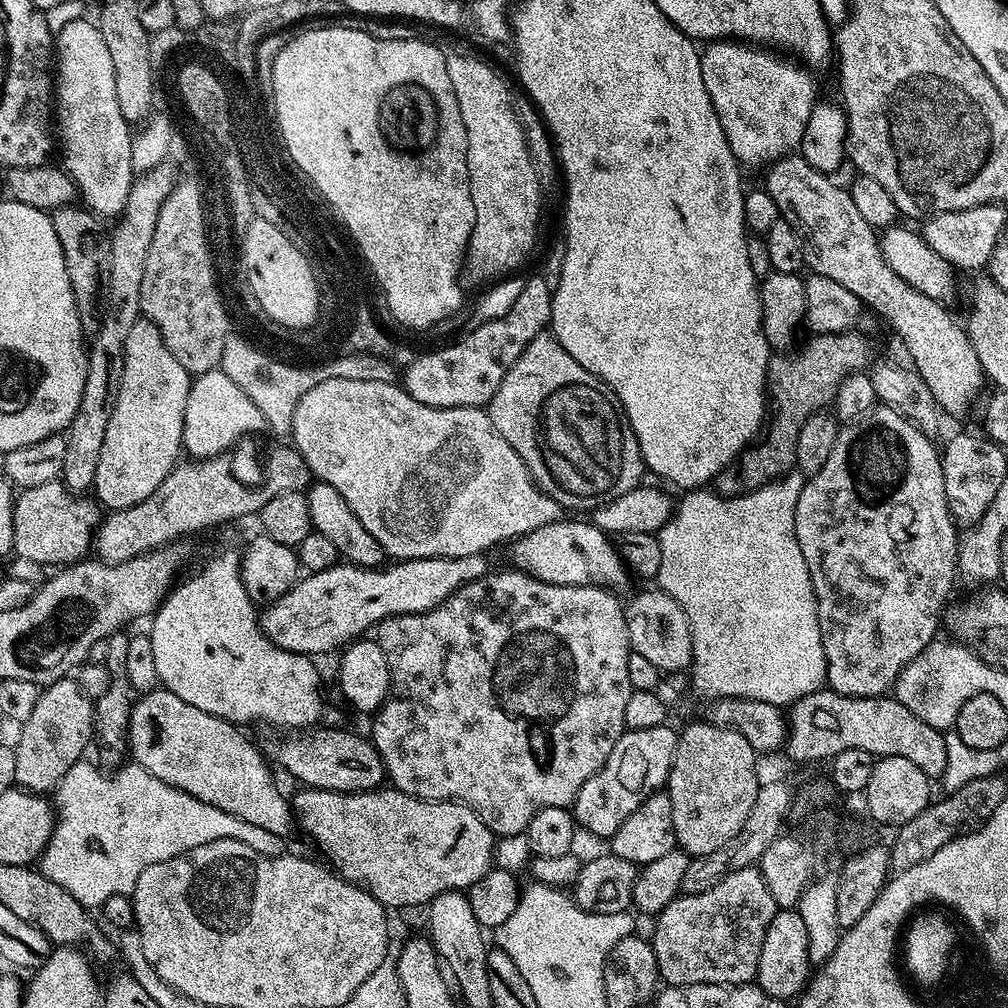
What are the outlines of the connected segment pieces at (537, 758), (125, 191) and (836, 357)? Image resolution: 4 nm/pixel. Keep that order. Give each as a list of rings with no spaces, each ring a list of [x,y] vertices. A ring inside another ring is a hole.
[[[489,571],[487,576],[462,586],[450,598],[443,600],[437,608],[432,608],[428,612],[411,612],[405,616],[392,616],[389,620],[385,620],[383,624],[379,625],[378,633],[380,632],[380,636],[378,635],[378,642],[386,654],[386,662],[390,670],[390,690],[388,691],[388,699],[384,701],[384,707],[380,709],[378,718],[376,718],[380,720],[373,722],[372,733],[370,733],[372,745],[376,747],[380,755],[380,761],[384,763],[384,770],[391,787],[398,792],[407,792],[414,795],[420,800],[454,800],[461,804],[467,804],[469,808],[473,808],[478,814],[478,818],[482,818],[482,822],[492,831],[492,835],[497,838],[521,835],[527,829],[530,821],[532,821],[532,816],[538,814],[538,810],[543,808],[568,808],[575,805],[578,790],[582,790],[582,786],[586,786],[586,782],[590,778],[594,778],[594,774],[598,774],[598,770],[602,770],[602,766],[610,758],[618,738],[624,735],[626,731],[624,726],[626,702],[633,691],[630,686],[630,673],[626,670],[626,662],[630,651],[628,644],[628,617],[625,605],[622,602],[620,605],[620,600],[616,597],[619,595],[615,591],[606,588],[595,588],[593,584],[551,584],[529,576],[526,572],[511,571]]]
[[[88,18],[69,22],[62,30],[55,33],[54,36],[54,120],[58,125],[58,144],[64,147],[64,161],[62,161],[62,167],[65,172],[71,176],[72,180],[76,184],[76,191],[79,199],[83,201],[85,205],[91,211],[95,212],[97,216],[101,218],[119,217],[120,213],[124,211],[126,206],[126,200],[132,189],[132,182],[134,179],[134,169],[132,166],[132,137],[133,133],[130,131],[130,125],[128,119],[122,114],[122,110],[118,106],[118,90],[114,90],[114,62],[110,62],[110,50],[106,47],[106,41],[102,39],[100,33],[99,23],[88,21]]]
[[[860,330],[835,332],[833,336],[812,334],[807,338],[809,340],[795,350],[769,355],[764,383],[764,422],[756,433],[756,439],[716,476],[714,491],[717,496],[750,494],[793,471],[796,468],[798,434],[802,434],[806,418],[817,410],[827,409],[835,401],[836,391],[843,380],[853,372],[867,369],[874,360],[872,344]]]

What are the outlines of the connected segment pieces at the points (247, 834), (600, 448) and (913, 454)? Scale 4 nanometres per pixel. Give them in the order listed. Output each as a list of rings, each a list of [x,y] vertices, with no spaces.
[[[82,758],[70,766],[70,770],[66,770],[60,779],[60,785],[54,790],[56,825],[38,861],[39,871],[46,878],[58,882],[62,890],[74,894],[83,908],[99,909],[111,896],[131,897],[138,882],[138,874],[142,874],[146,866],[154,866],[154,862],[166,862],[178,854],[186,854],[186,850],[194,850],[194,846],[206,846],[206,842],[230,838],[246,842],[246,846],[250,846],[250,850],[259,856],[268,856],[268,832],[262,830],[262,826],[250,826],[250,822],[242,822],[242,818],[226,814],[226,810],[218,810],[218,806],[210,806],[154,778],[154,774],[135,762],[125,763],[111,774],[105,774],[93,764],[87,764],[87,759]]]
[[[551,331],[538,333],[526,346],[524,353],[510,366],[506,378],[502,378],[502,386],[494,394],[494,398],[486,406],[494,430],[514,446],[522,462],[530,470],[532,481],[550,498],[559,502],[561,509],[603,508],[614,502],[614,498],[622,498],[630,490],[634,490],[646,476],[642,450],[638,446],[638,438],[624,417],[616,395],[609,390],[597,376],[590,374],[561,346]]]
[[[887,406],[873,407],[867,416],[859,420],[845,423],[841,427],[838,438],[834,438],[834,446],[830,450],[830,458],[826,458],[826,466],[818,470],[818,474],[807,477],[802,494],[798,494],[798,506],[794,510],[794,530],[798,538],[798,546],[802,546],[802,558],[806,558],[806,566],[810,570],[812,589],[816,595],[816,613],[818,626],[822,634],[822,650],[826,654],[828,667],[827,687],[833,692],[854,698],[867,696],[883,696],[895,685],[901,670],[909,664],[927,644],[937,639],[936,615],[945,611],[944,603],[952,592],[952,583],[958,580],[958,525],[952,519],[946,502],[946,486],[942,474],[942,456],[932,445],[933,437],[924,433],[916,424],[903,414]]]

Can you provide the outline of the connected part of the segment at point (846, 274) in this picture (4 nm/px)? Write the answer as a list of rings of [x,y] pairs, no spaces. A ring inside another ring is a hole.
[[[799,154],[784,156],[777,160],[775,164],[767,169],[768,177],[762,181],[763,187],[778,202],[778,210],[781,217],[800,236],[800,245],[804,248],[804,262],[815,275],[834,278],[838,286],[846,286],[861,302],[869,309],[872,308],[884,320],[889,320],[896,327],[896,332],[900,335],[900,340],[904,343],[904,348],[908,351],[908,356],[912,359],[911,367],[915,369],[926,386],[937,400],[939,407],[945,413],[952,416],[960,416],[968,408],[968,403],[980,392],[980,387],[986,384],[986,377],[982,366],[978,362],[978,354],[974,354],[974,346],[970,342],[965,325],[960,324],[947,312],[945,305],[934,298],[926,298],[914,286],[910,286],[882,258],[882,250],[878,243],[877,229],[871,228],[858,214],[854,206],[854,198],[847,187],[839,188],[835,184],[833,177],[827,172],[820,172],[810,162],[806,162]]]

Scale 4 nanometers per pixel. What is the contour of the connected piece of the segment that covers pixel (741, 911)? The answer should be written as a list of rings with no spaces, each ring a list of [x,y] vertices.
[[[756,866],[728,873],[716,885],[700,894],[677,896],[655,917],[656,929],[650,935],[660,980],[674,988],[691,984],[735,986],[753,983],[758,962],[762,958],[762,942],[766,942],[766,930],[777,911],[774,894],[770,894],[770,886],[766,886],[766,878],[762,878],[760,869]]]

